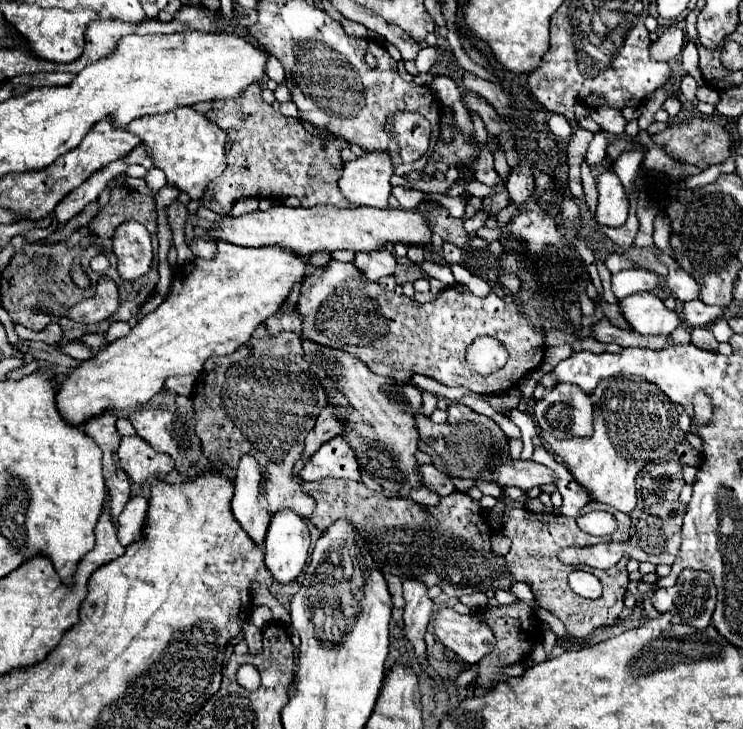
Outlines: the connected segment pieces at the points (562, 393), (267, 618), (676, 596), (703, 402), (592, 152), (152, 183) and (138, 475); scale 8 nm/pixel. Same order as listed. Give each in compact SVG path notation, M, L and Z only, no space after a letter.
M558 383L536 401L534 417L538 427L556 439L590 437L594 431L590 395L572 383Z
M258 605L258 607L254 607L250 621L252 621L252 623L258 627L258 629L264 629L264 627L266 627L266 625L272 621L272 611L270 611L268 607Z
M684 569L678 575L676 585L654 593L652 605L660 613L670 613L672 623L706 629L716 605L716 587L706 571Z
M698 393L694 397L694 411L696 411L696 423L698 425L706 425L710 421L710 399L704 393Z
M600 131L594 135L590 147L588 147L588 153L586 153L586 163L590 167L600 167L602 161L606 159L606 147L608 147L608 139L606 139L606 133Z
M156 167L148 169L148 173L146 173L144 181L146 181L148 189L150 189L150 191L154 191L154 193L158 193L158 191L166 185L166 181L164 181L164 173L162 173L162 171L158 171Z
M122 437L120 449L118 449L118 461L120 467L130 475L130 481L136 485L146 483L148 479L168 475L174 467L174 461L168 455L156 453L142 437Z

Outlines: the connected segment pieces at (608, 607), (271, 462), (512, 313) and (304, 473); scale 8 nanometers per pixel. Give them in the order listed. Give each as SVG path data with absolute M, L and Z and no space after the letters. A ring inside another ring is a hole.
M524 507L512 509L504 521L502 533L506 537L510 537L510 541L512 541L512 549L504 559L506 559L508 569L512 571L514 579L528 583L532 587L536 605L548 609L552 615L562 619L568 633L574 637L586 637L598 627L614 625L618 621L618 615L624 609L626 585L630 581L628 571L626 571L628 557L622 557L614 567L610 567L606 571L590 571L604 585L602 597L592 601L592 599L578 597L570 589L566 577L570 571L580 569L580 565L564 565L558 559L558 551L564 547L588 547L588 545L596 545L596 543L604 543L604 541L626 541L630 537L628 533L630 533L630 525L632 525L630 515L626 515L626 513L612 513L612 515L618 519L618 529L612 535L604 535L604 537L594 537L594 535L584 533L578 527L574 517L564 517L560 513L532 513Z
M258 325L254 335L250 337L250 343L244 343L232 355L212 357L206 361L206 367L196 379L192 401L196 411L196 435L202 441L206 459L210 463L220 461L230 469L238 467L238 459L242 455L258 459L258 465L262 467L262 493L266 493L270 515L290 507L292 511L298 511L302 519L310 519L316 503L302 491L300 483L294 483L296 475L292 473L292 467L302 455L304 439L314 427L318 413L326 407L326 391L322 387L316 387L308 373L300 337L296 333L280 333L278 337L270 337L266 333L266 327Z
M330 259L326 267L314 269L314 273L306 275L300 289L300 299L296 303L296 311L302 317L302 337L324 345L332 349L342 349L356 359L364 361L374 373L392 377L396 381L410 381L414 373L432 377L448 387L464 387L476 393L506 393L512 387L518 385L518 381L532 369L536 369L544 359L544 335L536 331L536 327L542 327L542 321L538 319L536 311L530 305L526 307L526 319L518 315L516 305L510 301L500 299L494 291L486 297L474 295L466 285L452 285L446 287L442 293L438 293L430 303L416 303L408 299L406 295L396 295L384 291L380 285L370 283L356 267L354 263L340 263L336 259ZM490 335L498 339L508 351L510 357L508 363L490 375L478 375L468 369L466 365L466 349L476 337Z
M340 435L324 443L306 463L306 467L300 471L300 477L304 481L318 481L326 477L340 477L340 479L352 479L360 481L360 469L358 461L354 457L354 451L348 447L346 439Z

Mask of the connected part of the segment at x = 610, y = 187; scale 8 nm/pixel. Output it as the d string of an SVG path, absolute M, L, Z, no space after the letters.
M604 171L596 177L598 209L594 219L608 227L622 227L628 217L628 197L624 185L614 171Z

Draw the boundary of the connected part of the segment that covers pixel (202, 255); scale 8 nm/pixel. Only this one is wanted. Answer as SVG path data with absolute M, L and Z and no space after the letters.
M196 237L196 239L192 239L190 249L192 249L194 257L198 257L198 259L212 259L216 255L216 241L212 241L208 237Z

